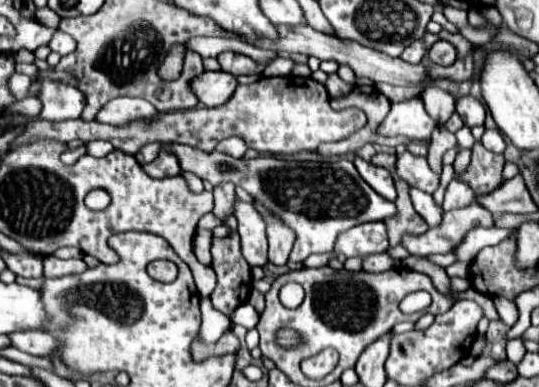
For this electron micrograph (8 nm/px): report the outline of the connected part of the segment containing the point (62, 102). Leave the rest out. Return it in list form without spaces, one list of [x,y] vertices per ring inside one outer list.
[[[45,81],[39,99],[43,101],[43,111],[39,119],[49,121],[79,119],[81,111],[85,109],[85,95],[77,87],[63,85],[57,81]]]

